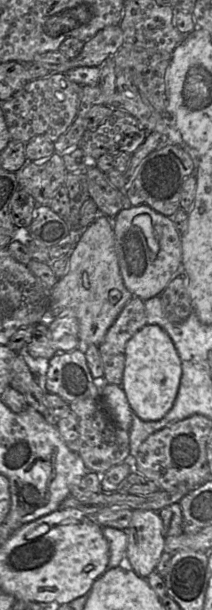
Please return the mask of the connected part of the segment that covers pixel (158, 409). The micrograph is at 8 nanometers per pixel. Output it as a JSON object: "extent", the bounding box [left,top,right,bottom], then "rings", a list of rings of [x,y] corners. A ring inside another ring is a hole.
{"extent":[123,324,181,421],"rings":[[[147,324],[126,343],[123,388],[135,415],[143,421],[162,419],[172,408],[181,379],[181,361],[171,338],[156,325]]]}

